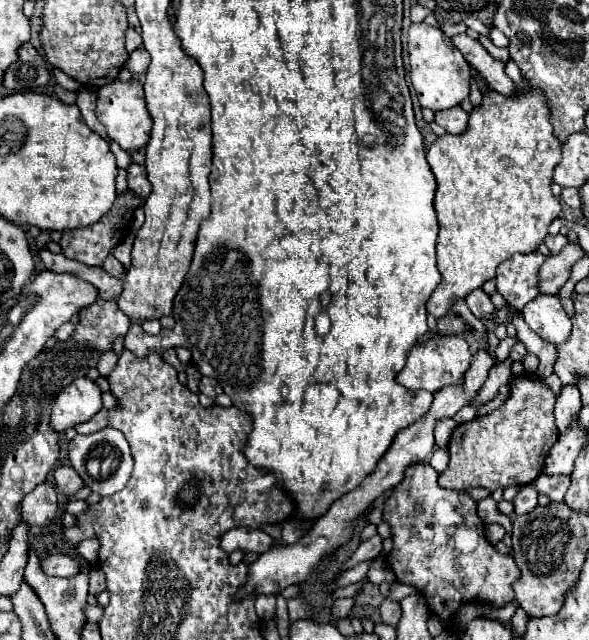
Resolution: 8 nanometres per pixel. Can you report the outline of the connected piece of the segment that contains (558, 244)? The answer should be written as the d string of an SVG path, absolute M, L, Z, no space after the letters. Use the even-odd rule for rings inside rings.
M556 234L556 236L548 236L544 240L544 244L550 248L550 256L556 256L564 248L564 244L568 244L568 238L562 236L562 234Z

